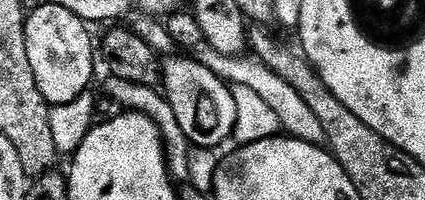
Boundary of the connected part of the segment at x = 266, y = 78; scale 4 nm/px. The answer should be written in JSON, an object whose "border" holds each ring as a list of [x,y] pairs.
{"border":[[[202,44],[200,48],[201,50],[195,53],[195,59],[199,63],[203,63],[203,67],[207,67],[207,71],[215,71],[215,75],[219,75],[219,79],[223,79],[226,85],[255,91],[255,95],[259,95],[259,99],[263,99],[263,103],[267,103],[267,107],[271,107],[271,111],[275,111],[275,119],[279,119],[281,129],[288,136],[297,137],[300,141],[306,141],[312,145],[324,146],[326,144],[323,123],[319,123],[315,111],[311,111],[311,107],[307,107],[307,103],[303,103],[299,91],[295,91],[295,87],[291,87],[291,83],[279,79],[279,75],[275,75],[275,71],[271,71],[271,67],[267,67],[252,55],[228,57],[219,55],[219,51],[215,51],[207,44]]]}

